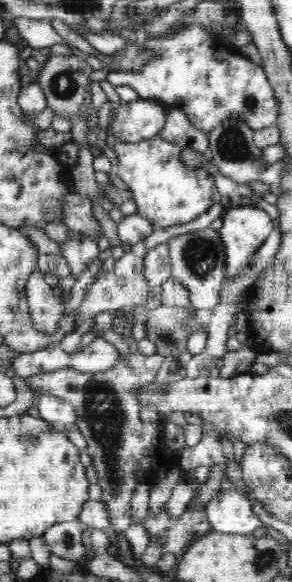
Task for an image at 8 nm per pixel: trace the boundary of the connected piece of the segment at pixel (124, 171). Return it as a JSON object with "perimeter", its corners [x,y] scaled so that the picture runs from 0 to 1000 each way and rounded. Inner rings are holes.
{"perimeter":[[[541,230],[466,246],[397,239],[387,256],[404,271],[397,297],[452,330],[452,342],[469,352],[466,366],[517,381],[527,393],[651,383],[733,349],[753,347],[753,330],[723,292],[637,285],[616,275],[623,254]]]}

